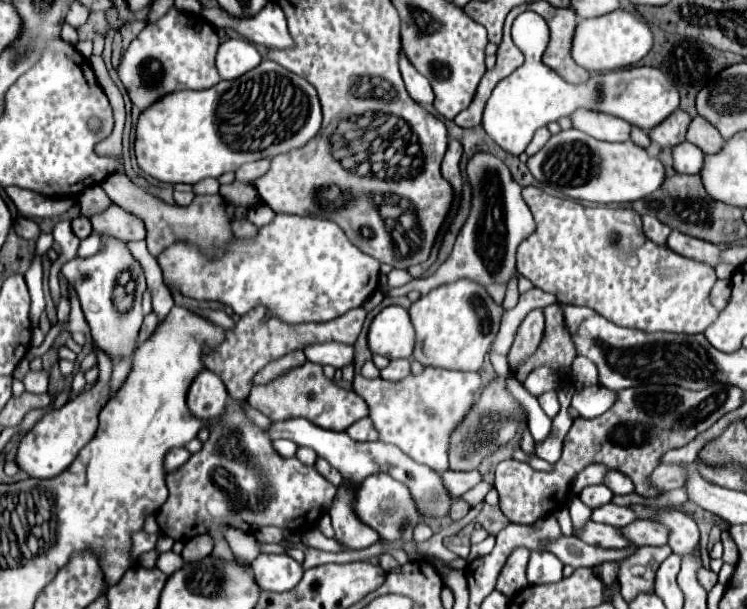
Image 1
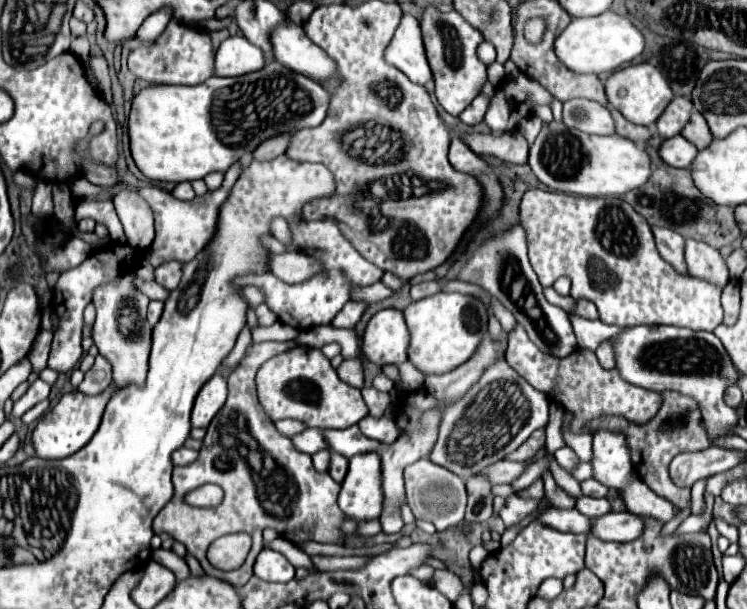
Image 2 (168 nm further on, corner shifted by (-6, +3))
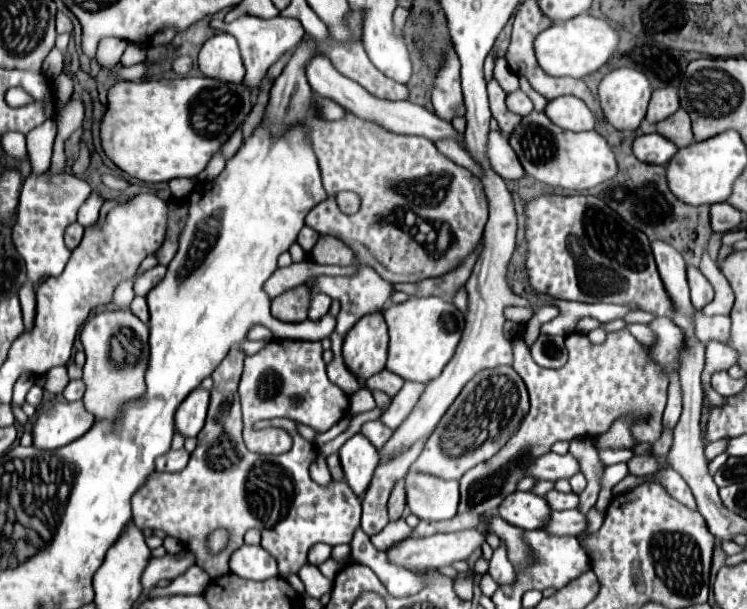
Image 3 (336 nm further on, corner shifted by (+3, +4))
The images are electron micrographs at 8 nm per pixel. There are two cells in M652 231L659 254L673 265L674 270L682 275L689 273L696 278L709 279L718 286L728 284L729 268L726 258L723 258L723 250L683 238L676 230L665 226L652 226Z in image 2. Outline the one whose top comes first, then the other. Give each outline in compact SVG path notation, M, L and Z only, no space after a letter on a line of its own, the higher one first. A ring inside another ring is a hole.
M652 226L656 248L659 254L674 270L678 270L682 275L688 274L688 269L684 257L685 239L676 230L665 226Z
M689 238L685 239L684 257L689 274L696 278L709 279L718 286L728 284L729 268L726 258L723 258L723 250Z

